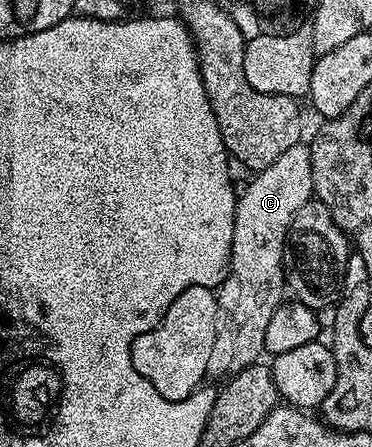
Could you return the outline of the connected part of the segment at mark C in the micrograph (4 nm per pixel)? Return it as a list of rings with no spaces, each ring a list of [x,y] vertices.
[[[300,144],[289,148],[289,152],[281,152],[281,156],[277,160],[273,160],[273,164],[269,164],[269,168],[258,171],[254,175],[255,178],[248,184],[244,190],[235,199],[235,231],[233,232],[233,248],[229,251],[229,269],[227,279],[218,287],[217,297],[221,317],[218,322],[218,334],[216,336],[215,347],[212,350],[211,367],[212,371],[222,376],[233,375],[241,372],[247,366],[256,365],[260,361],[259,354],[264,353],[263,345],[265,344],[265,328],[268,327],[269,320],[272,319],[273,312],[277,311],[279,305],[285,301],[285,275],[283,273],[283,248],[287,245],[287,230],[291,227],[293,216],[297,216],[297,212],[304,204],[312,201],[315,193],[315,185],[313,184],[313,164],[311,163],[311,151],[306,145]]]

